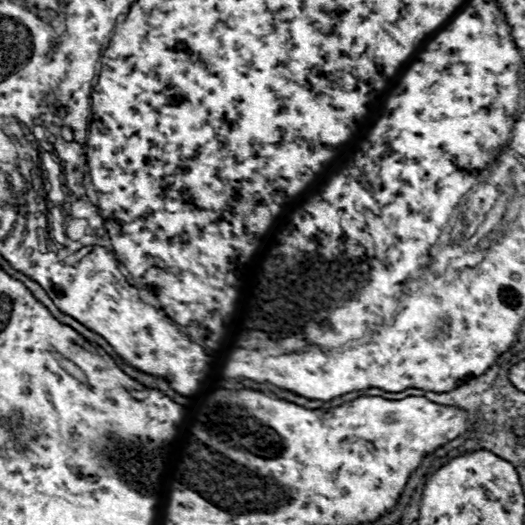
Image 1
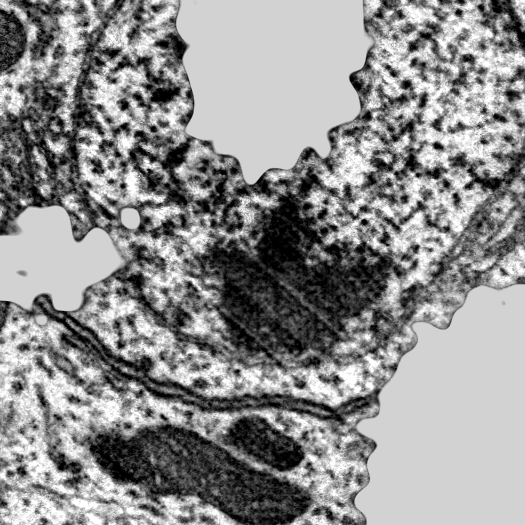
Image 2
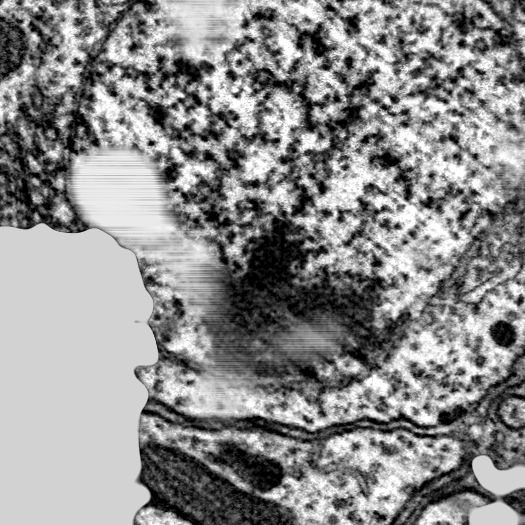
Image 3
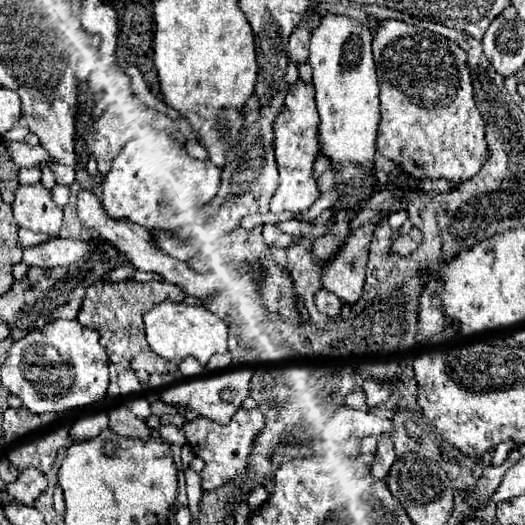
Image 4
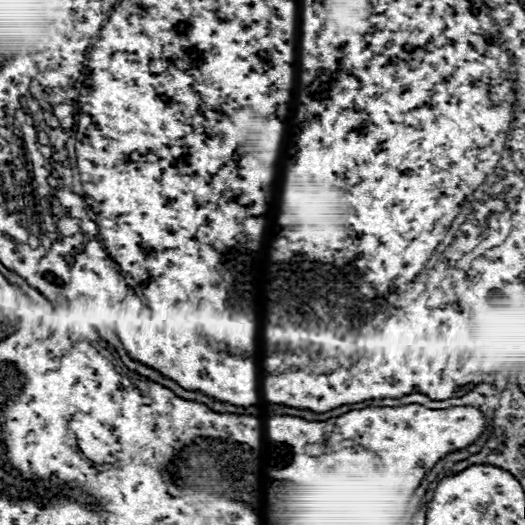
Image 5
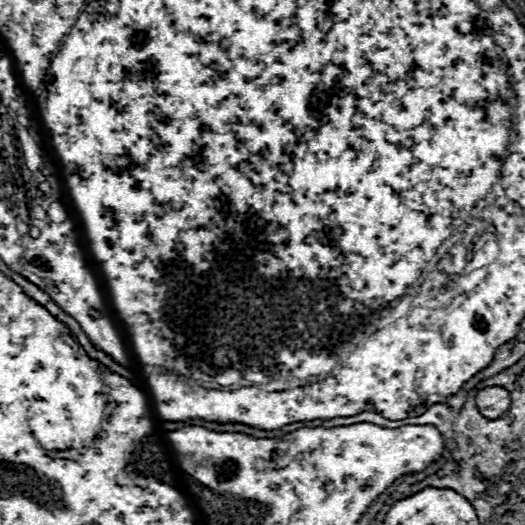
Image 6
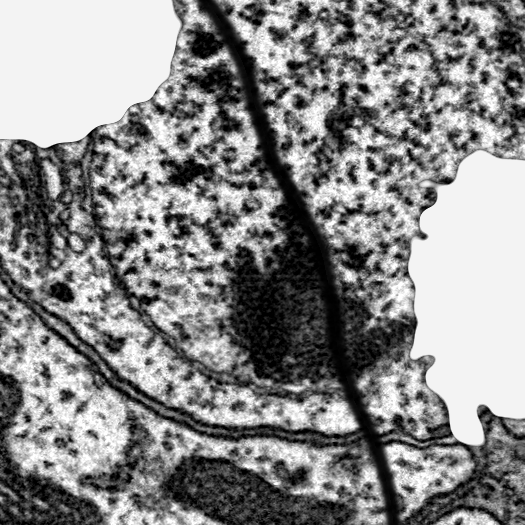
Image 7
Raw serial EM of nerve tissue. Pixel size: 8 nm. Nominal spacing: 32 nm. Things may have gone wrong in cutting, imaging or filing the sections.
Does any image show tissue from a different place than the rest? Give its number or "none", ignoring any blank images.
4

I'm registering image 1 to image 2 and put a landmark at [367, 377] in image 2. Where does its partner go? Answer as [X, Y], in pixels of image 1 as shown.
[358, 372]

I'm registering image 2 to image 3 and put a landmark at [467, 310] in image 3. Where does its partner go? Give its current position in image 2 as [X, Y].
[478, 279]

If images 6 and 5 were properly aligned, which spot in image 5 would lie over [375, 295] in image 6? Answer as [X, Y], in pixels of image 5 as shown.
[393, 275]

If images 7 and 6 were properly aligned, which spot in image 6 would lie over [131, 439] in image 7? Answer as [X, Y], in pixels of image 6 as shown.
[103, 411]

